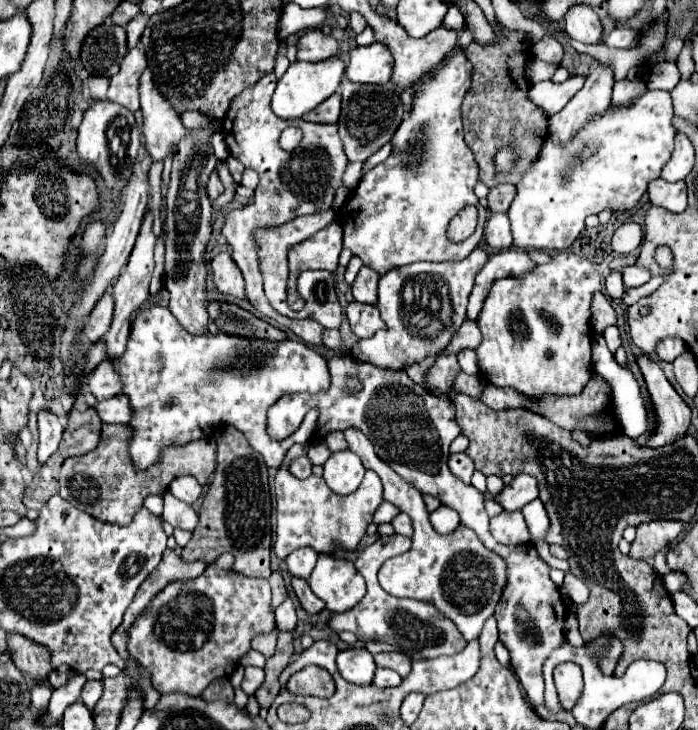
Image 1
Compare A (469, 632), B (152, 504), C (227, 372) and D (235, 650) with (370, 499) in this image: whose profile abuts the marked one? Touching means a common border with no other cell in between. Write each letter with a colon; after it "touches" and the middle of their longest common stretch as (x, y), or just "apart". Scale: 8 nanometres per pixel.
A: touches (380, 480)
B: apart
C: touches (288, 450)
D: apart

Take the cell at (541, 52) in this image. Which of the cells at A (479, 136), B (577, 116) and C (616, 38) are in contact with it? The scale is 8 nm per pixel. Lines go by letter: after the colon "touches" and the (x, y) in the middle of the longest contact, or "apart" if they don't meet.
A: touches (532, 52)
B: apart
C: apart

